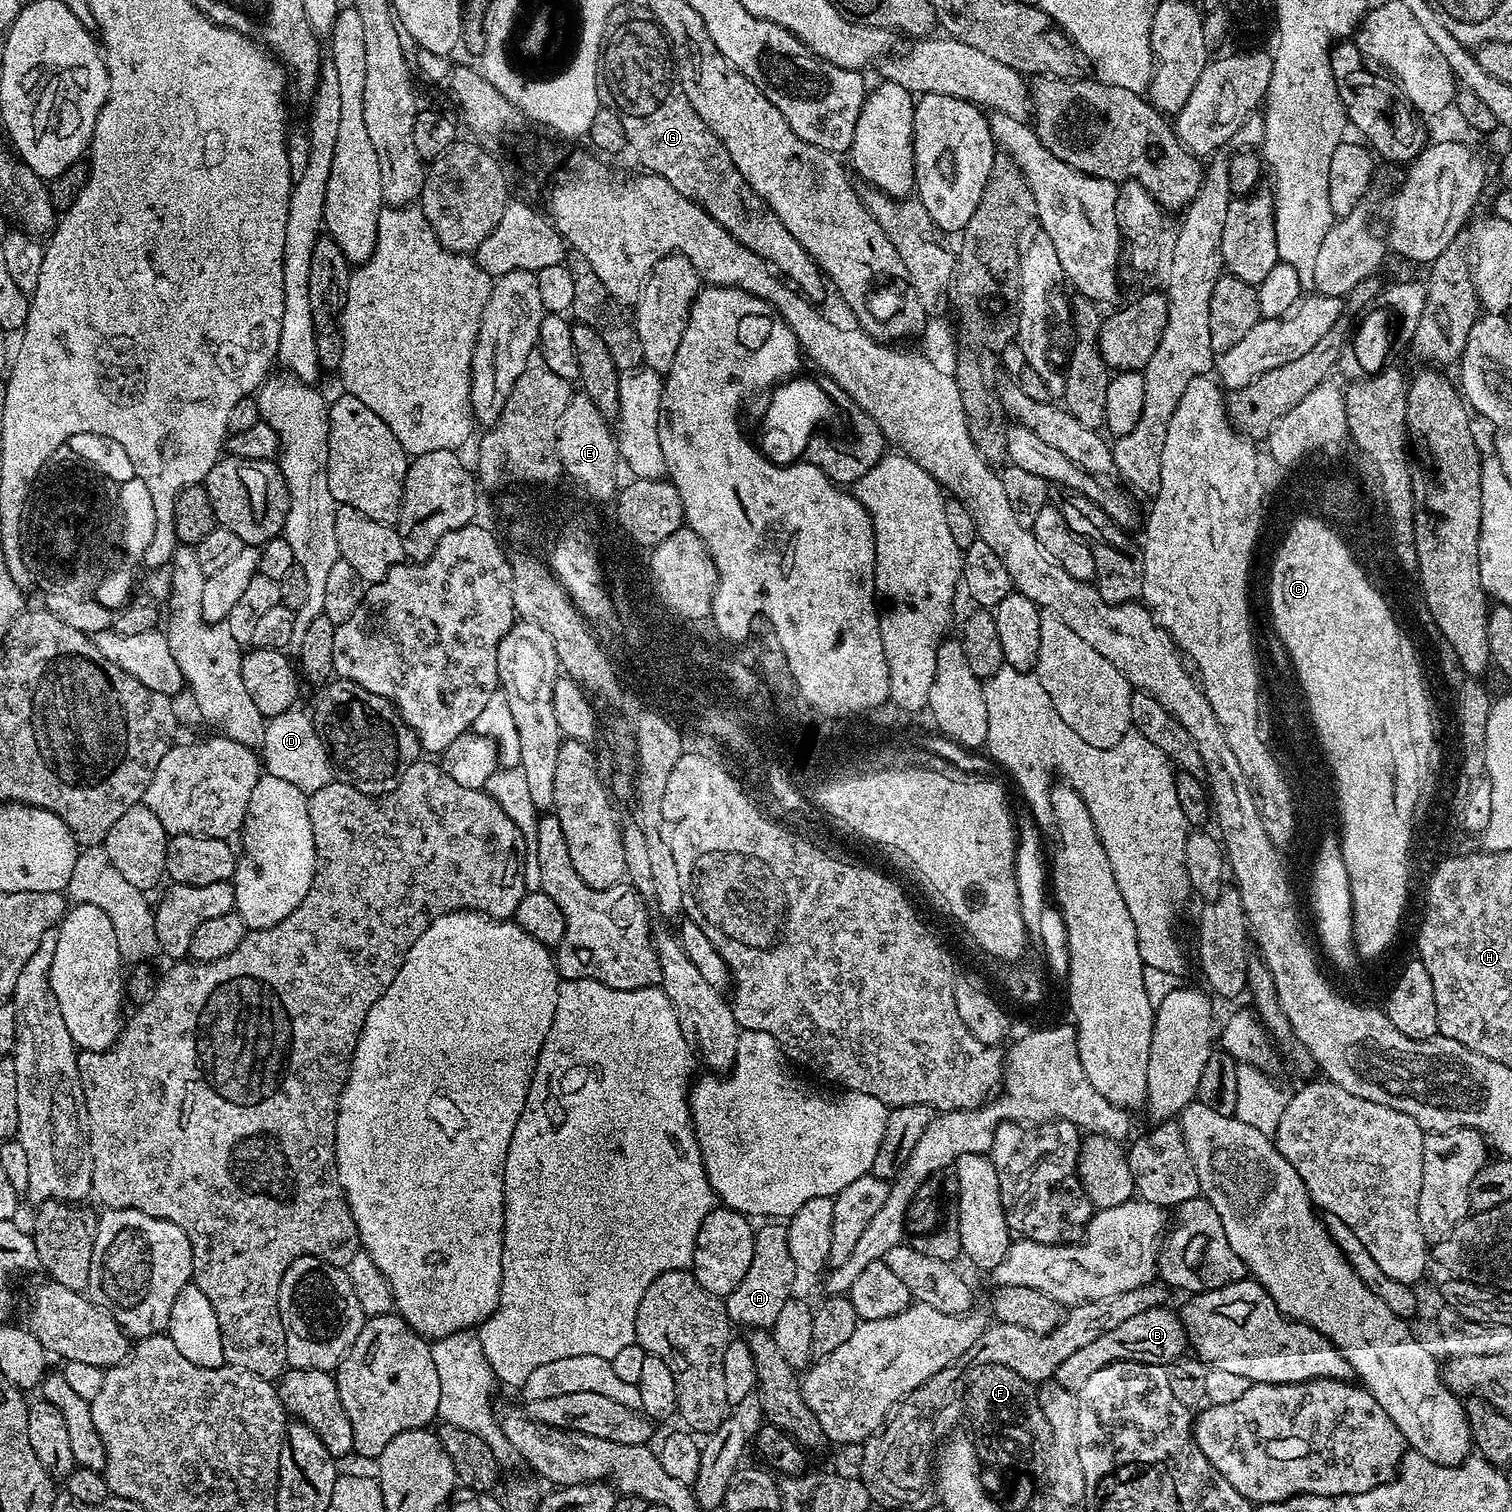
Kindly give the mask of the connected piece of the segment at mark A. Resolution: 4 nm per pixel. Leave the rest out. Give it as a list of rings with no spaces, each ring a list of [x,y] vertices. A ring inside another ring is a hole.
[[[764,1222],[755,1229],[754,1259],[750,1261],[750,1270],[746,1270],[746,1278],[734,1286],[734,1290],[726,1298],[728,1319],[733,1325],[744,1324],[745,1329],[766,1328],[771,1330],[774,1322],[778,1322],[778,1314],[788,1300],[793,1299],[792,1287],[796,1284],[798,1269],[794,1258],[790,1258],[790,1242],[788,1229],[780,1222]]]

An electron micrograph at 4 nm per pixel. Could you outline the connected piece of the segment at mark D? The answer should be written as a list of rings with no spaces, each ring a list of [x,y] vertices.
[[[288,709],[267,721],[264,744],[260,752],[269,775],[294,782],[305,793],[311,794],[333,779],[334,762],[327,744],[316,729],[313,717],[298,709]]]

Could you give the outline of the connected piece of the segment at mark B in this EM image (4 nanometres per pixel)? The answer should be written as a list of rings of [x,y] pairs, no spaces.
[[[1163,1306],[1144,1310],[1142,1313],[1135,1315],[1134,1318],[1129,1318],[1119,1323],[1114,1329],[1105,1330],[1102,1334],[1098,1335],[1098,1338],[1095,1338],[1094,1342],[1087,1343],[1086,1346],[1071,1354],[1070,1358],[1066,1358],[1058,1366],[1054,1380],[1063,1387],[1078,1390],[1083,1386],[1084,1380],[1090,1378],[1090,1374],[1094,1374],[1094,1370],[1102,1370],[1106,1366],[1117,1364],[1123,1360],[1133,1360],[1143,1364],[1163,1364],[1165,1366],[1171,1364],[1178,1357],[1185,1355],[1189,1342],[1188,1331],[1184,1328],[1183,1319],[1177,1313],[1175,1316],[1169,1308],[1168,1306]]]

